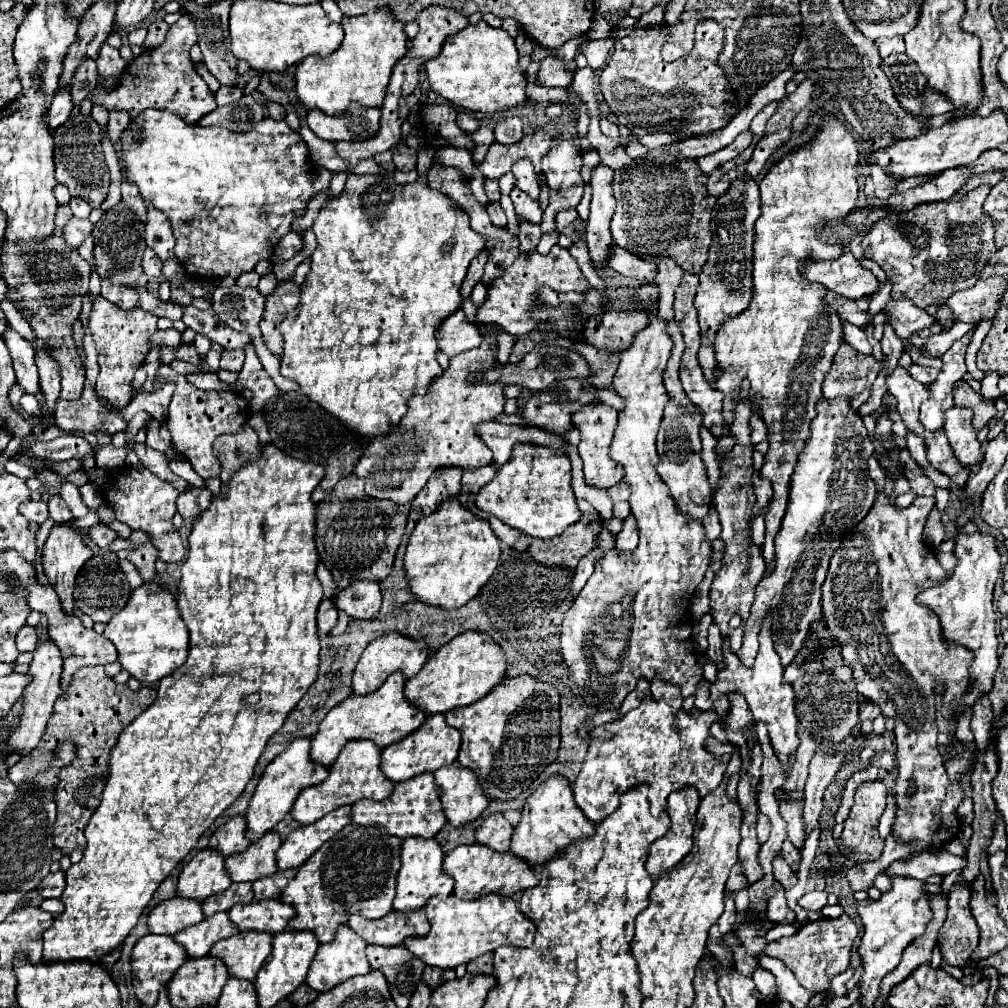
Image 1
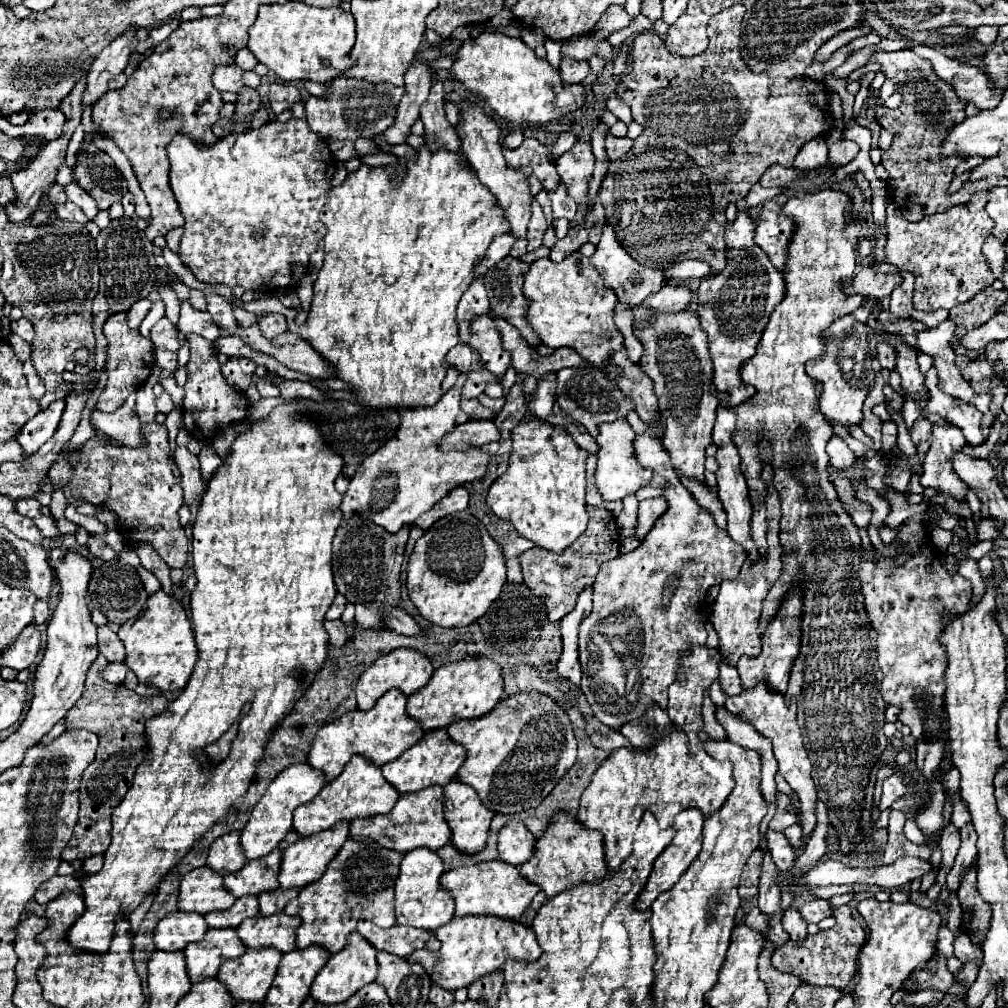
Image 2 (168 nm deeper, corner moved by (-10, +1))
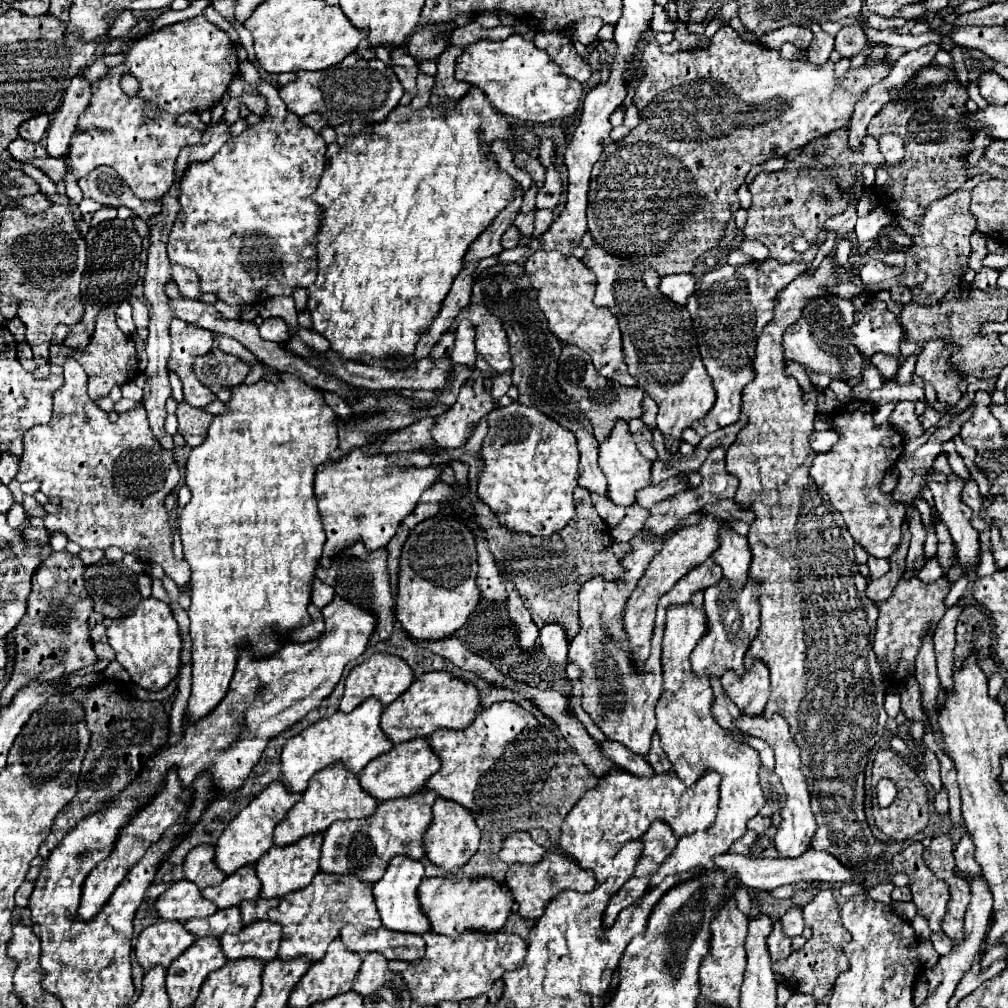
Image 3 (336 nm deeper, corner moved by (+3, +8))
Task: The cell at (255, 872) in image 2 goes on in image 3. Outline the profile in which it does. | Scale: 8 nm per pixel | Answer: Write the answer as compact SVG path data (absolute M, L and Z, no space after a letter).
M244 866L240 872L234 872L228 876L220 886L216 888L204 888L202 896L210 902L214 902L220 910L240 906L244 900L256 900L260 892L260 880L254 872L254 866Z

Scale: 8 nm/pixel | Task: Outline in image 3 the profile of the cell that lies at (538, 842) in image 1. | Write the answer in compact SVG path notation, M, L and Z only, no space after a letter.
M560 850L548 852L548 856L544 856L544 860L540 864L534 864L532 868L528 868L528 864L512 864L506 876L506 886L512 892L514 902L518 904L518 914L524 920L538 920L546 906L562 892L562 890L576 890L576 892L592 892L596 888L596 878L594 872L582 870L576 862L568 860Z

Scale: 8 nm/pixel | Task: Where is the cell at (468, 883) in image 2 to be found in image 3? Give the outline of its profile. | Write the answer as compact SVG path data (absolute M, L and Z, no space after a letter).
M450 876L444 878L424 878L418 888L418 900L422 912L430 920L430 930L434 934L444 934L450 938L462 936L466 930L474 930L480 934L494 934L502 930L514 900L506 886L496 884L490 878L482 880L452 880Z

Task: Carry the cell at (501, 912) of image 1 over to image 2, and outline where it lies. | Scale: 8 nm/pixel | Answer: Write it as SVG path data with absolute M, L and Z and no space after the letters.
M495 915L453 917L449 923L441 925L435 931L435 937L441 941L439 951L417 949L407 959L411 963L421 963L425 971L431 975L435 985L441 985L451 991L459 987L467 987L481 975L501 969L507 957L513 957L519 961L535 961L541 955L541 947L529 925L523 925L511 919L501 919Z

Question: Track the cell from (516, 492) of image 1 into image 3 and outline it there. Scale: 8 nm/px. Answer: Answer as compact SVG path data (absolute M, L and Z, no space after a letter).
M520 402L492 410L486 422L488 434L480 450L484 470L478 474L478 496L510 530L530 536L550 536L562 530L576 512L572 502L578 484L574 434Z

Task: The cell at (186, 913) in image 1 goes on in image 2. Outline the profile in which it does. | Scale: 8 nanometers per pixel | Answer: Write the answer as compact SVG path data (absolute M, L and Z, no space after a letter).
M173 911L173 913L167 913L157 923L153 931L153 943L157 949L177 951L177 949L185 949L187 943L201 939L205 931L207 931L207 923L203 915Z

